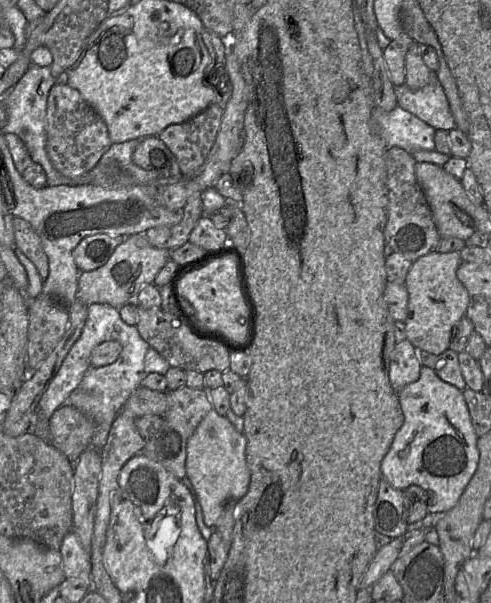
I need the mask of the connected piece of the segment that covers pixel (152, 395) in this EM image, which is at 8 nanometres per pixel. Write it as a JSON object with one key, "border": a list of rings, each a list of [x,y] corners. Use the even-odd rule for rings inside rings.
{"border":[[[139,387],[131,394],[120,413],[131,413],[134,417],[163,416],[167,409],[166,392]]]}

